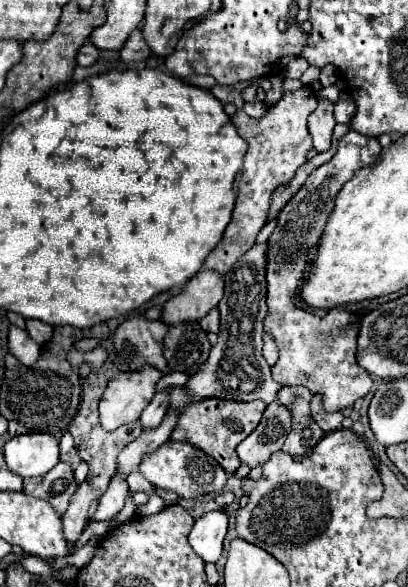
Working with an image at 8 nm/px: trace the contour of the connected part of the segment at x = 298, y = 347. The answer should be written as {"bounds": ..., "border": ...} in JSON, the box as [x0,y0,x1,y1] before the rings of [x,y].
{"bounds":[264,130,382,412],"border":[[[354,130],[344,134],[338,140],[338,150],[332,160],[318,166],[280,212],[278,226],[268,240],[268,314],[264,318],[264,328],[274,336],[280,350],[280,358],[276,366],[272,366],[272,374],[282,386],[302,384],[312,394],[322,392],[324,408],[328,412],[352,406],[358,398],[364,398],[372,390],[372,378],[356,362],[356,332],[360,328],[360,316],[342,308],[332,308],[328,316],[316,318],[296,304],[300,302],[298,290],[306,282],[310,262],[316,256],[316,246],[328,220],[328,212],[332,212],[336,194],[356,170],[372,166],[378,160],[380,150],[382,146],[378,138],[368,138],[364,134],[356,134]]]}

